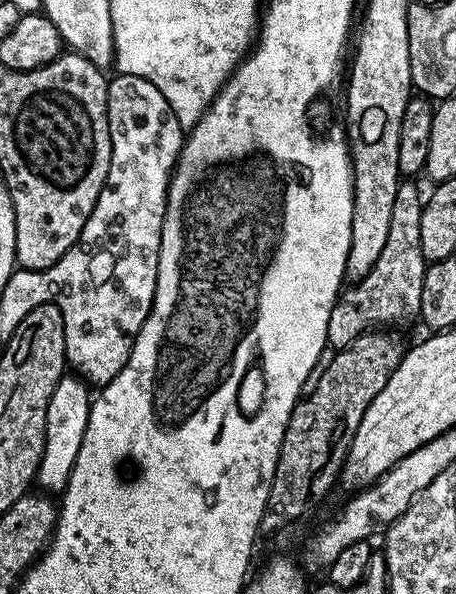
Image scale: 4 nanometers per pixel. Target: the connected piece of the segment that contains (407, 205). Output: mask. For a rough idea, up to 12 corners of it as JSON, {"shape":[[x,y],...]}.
{"shape":[[397,187],[385,248],[329,311],[328,346],[414,322],[424,194]]}

